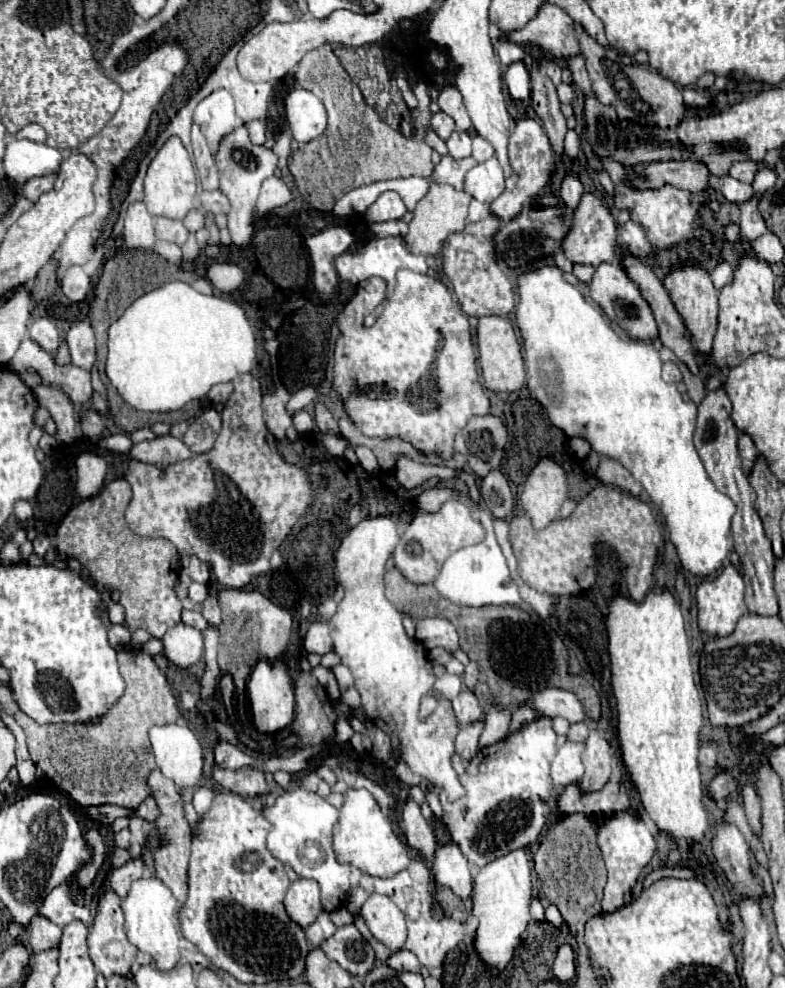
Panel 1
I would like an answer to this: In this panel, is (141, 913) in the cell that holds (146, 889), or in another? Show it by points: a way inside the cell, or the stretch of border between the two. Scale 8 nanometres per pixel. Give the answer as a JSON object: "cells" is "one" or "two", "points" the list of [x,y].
{"cells":"one","points":[[146,901]]}

